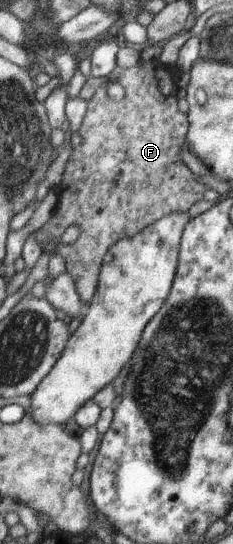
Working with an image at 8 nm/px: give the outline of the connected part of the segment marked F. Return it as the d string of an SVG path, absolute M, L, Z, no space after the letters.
M138 59L136 65L127 68L114 66L107 79L118 83L124 90L124 96L119 101L111 100L106 94L106 84L101 84L86 101L86 111L77 129L80 143L73 147L60 182L54 187L56 202L53 213L32 233L42 251L47 239L58 239L70 224L79 227L77 240L64 247L64 251L56 249L56 253L63 259L65 271L74 280L75 290L84 305L94 297L102 259L112 245L122 238L133 236L166 213L186 212L191 205L196 207L196 203L208 195L208 183L196 178L192 167L184 163L189 119L179 110L180 75L175 68L163 66L158 59Z

